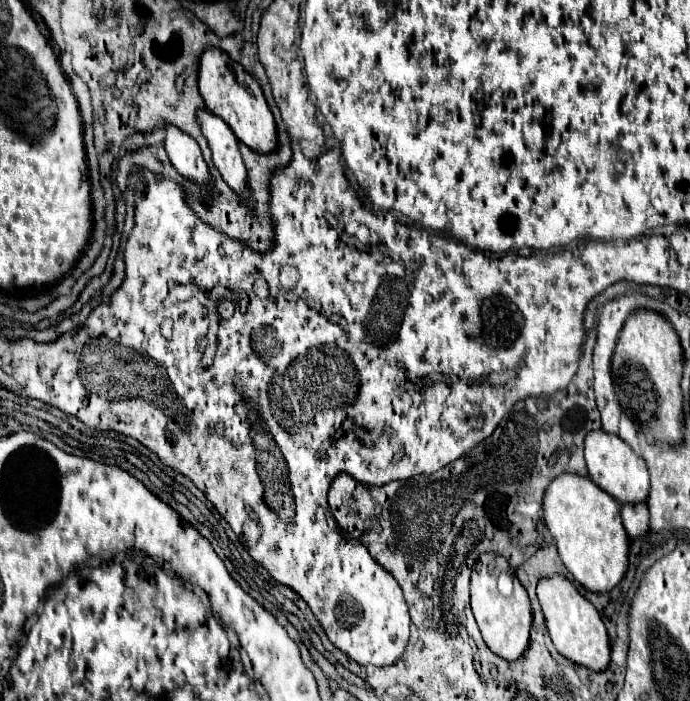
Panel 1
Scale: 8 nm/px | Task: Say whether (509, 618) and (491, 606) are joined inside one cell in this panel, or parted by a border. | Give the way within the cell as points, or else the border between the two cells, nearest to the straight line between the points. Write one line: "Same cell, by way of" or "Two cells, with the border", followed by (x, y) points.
Same cell, by way of (500, 615)

